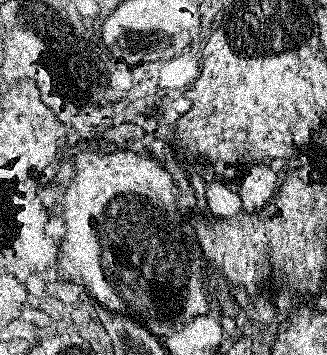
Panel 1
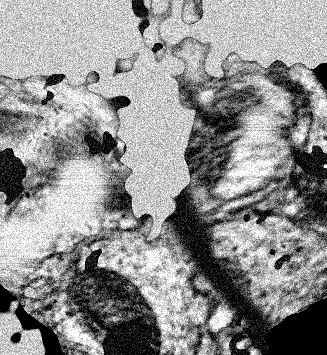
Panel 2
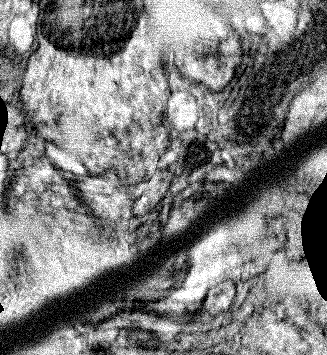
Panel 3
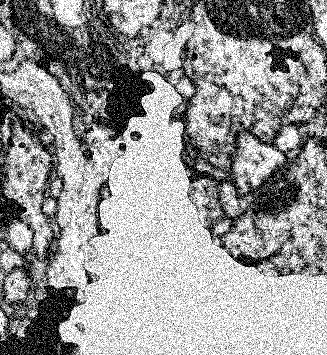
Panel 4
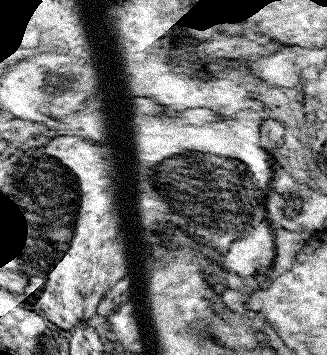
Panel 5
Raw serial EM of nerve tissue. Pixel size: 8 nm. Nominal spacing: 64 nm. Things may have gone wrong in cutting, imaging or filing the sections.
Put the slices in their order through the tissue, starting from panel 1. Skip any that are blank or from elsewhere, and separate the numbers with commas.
1, 5, 3, 4, 2

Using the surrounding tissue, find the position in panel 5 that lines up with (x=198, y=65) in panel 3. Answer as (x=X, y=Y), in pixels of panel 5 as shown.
(x=68, y=96)

